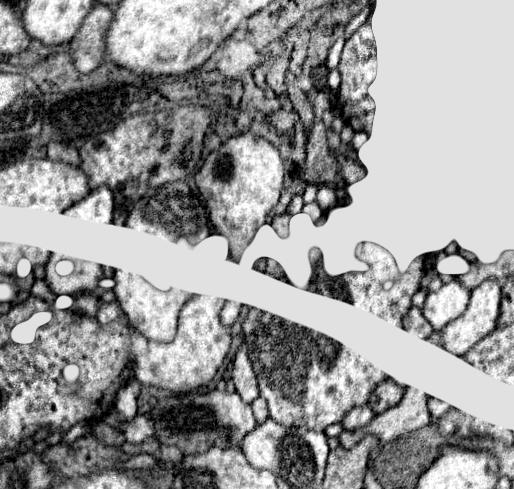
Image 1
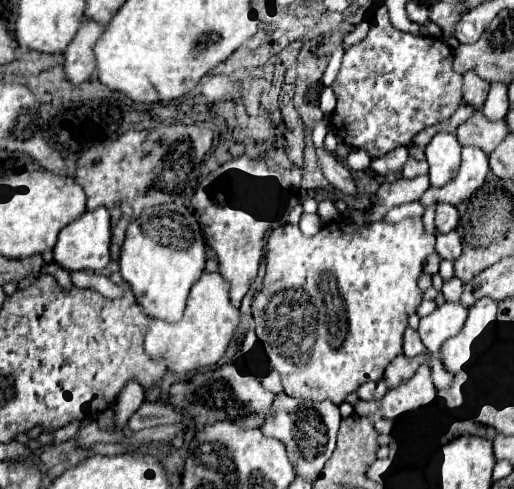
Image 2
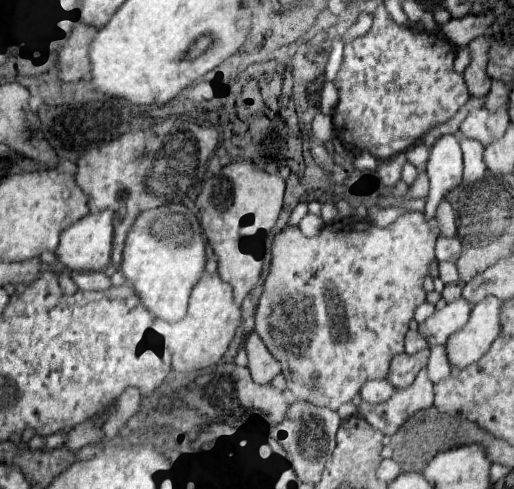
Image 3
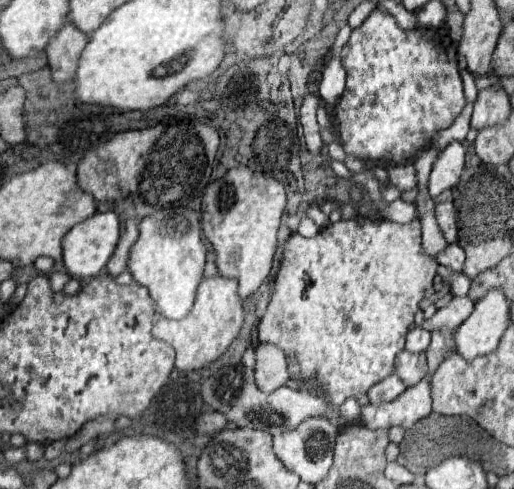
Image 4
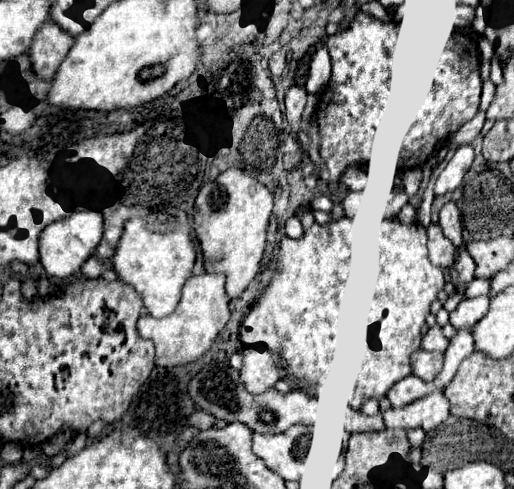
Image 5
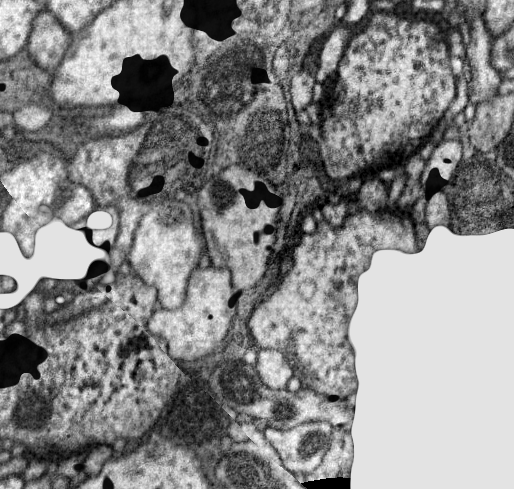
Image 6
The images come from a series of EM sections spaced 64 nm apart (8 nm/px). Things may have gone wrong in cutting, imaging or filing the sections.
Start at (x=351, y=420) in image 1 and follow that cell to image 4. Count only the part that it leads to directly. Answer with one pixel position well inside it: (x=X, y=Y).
(x=388, y=391)

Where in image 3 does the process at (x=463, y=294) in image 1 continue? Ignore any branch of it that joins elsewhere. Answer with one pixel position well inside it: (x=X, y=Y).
(x=450, y=318)

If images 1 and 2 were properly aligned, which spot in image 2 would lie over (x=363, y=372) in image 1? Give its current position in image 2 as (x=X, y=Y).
(x=370, y=348)

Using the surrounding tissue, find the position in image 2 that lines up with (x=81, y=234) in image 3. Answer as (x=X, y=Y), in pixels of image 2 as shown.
(x=81, y=234)

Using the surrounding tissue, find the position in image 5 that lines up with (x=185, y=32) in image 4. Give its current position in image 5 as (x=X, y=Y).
(x=173, y=31)

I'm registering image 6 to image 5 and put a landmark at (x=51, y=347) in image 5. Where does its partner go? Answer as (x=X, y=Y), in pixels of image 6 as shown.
(x=77, y=357)

